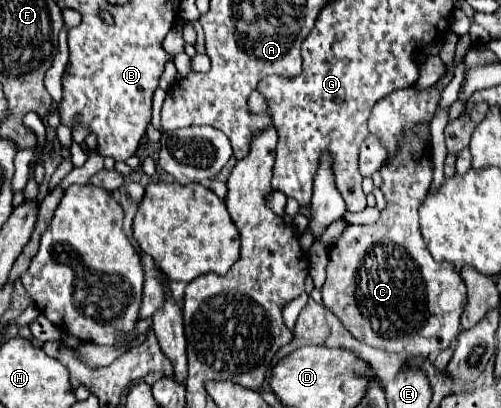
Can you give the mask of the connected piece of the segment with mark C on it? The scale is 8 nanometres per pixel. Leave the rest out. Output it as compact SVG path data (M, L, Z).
M408 87L382 97L374 105L372 115L368 119L368 127L370 133L378 135L384 147L388 149L388 161L380 169L382 175L380 191L384 193L386 207L374 225L346 227L344 235L334 243L334 247L330 247L326 283L322 285L322 303L342 321L342 325L352 333L354 339L370 347L398 353L408 359L430 359L440 351L444 351L446 347L450 347L452 341L456 341L456 337L460 335L460 315L466 305L466 287L462 277L454 267L450 267L450 263L434 263L420 235L418 209L424 203L432 181L432 159L430 145L422 143L412 133L412 125L430 119L434 115L438 99L440 99L438 93L430 91L414 93L414 89Z

